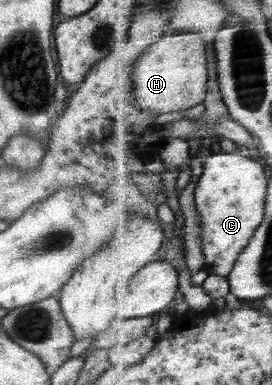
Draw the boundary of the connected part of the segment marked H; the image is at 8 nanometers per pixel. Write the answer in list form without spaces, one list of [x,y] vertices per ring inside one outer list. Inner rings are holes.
[[[199,31],[181,34],[168,32],[161,41],[147,49],[134,71],[134,92],[138,104],[161,114],[185,111],[201,105],[209,95],[207,43],[211,38]]]

